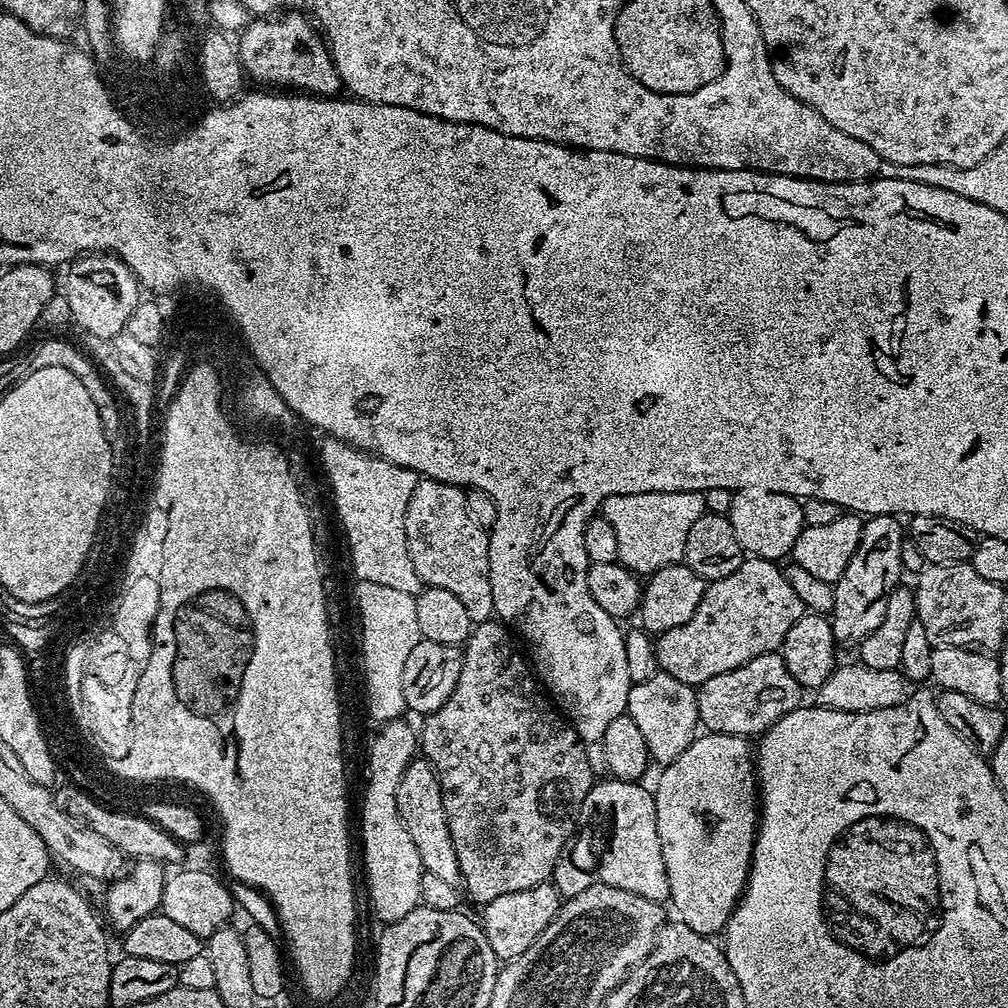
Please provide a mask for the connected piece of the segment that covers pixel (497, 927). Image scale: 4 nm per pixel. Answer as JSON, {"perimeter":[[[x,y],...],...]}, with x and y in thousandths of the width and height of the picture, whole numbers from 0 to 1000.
{"perimeter":[[[545,875],[530,879],[526,883],[513,883],[511,887],[498,887],[498,891],[490,891],[490,895],[479,898],[478,920],[493,953],[503,954],[526,942],[534,927],[538,927],[538,923],[542,923],[542,919],[548,917],[557,896],[558,890],[552,886],[552,880]]]}

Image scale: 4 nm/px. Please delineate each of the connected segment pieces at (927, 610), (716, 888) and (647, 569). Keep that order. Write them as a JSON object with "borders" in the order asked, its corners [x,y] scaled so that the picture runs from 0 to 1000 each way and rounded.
{"borders":[[[[963,559],[921,560],[908,572],[909,615],[919,625],[921,634],[930,640],[950,641],[968,645],[988,645],[997,636],[996,631],[996,587],[991,579],[978,577],[974,569],[965,565]]],[[[715,726],[695,727],[691,729],[689,734],[687,734],[685,740],[669,756],[660,759],[655,764],[656,768],[651,776],[651,782],[648,781],[647,784],[651,793],[653,835],[657,839],[657,855],[661,859],[661,871],[663,872],[663,893],[665,897],[671,900],[671,905],[675,908],[672,910],[677,916],[685,919],[685,923],[703,931],[717,926],[722,907],[726,904],[740,876],[742,859],[746,856],[746,836],[750,833],[752,820],[752,778],[749,769],[748,750],[745,739],[742,740],[742,738],[743,735],[736,730],[718,729]]],[[[646,488],[645,490],[609,490],[603,492],[597,501],[597,511],[605,522],[609,522],[609,531],[613,534],[613,548],[619,548],[619,553],[614,559],[618,560],[624,567],[642,573],[657,562],[676,559],[679,555],[681,530],[685,522],[698,511],[697,488]]]]}

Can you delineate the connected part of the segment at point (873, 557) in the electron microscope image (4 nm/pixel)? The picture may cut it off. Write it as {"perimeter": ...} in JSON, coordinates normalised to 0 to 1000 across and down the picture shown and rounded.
{"perimeter":[[[862,512],[853,521],[851,542],[825,584],[823,614],[830,640],[852,640],[875,621],[875,609],[879,609],[877,594],[894,578],[895,572],[892,544],[899,532],[891,517],[889,512]]]}

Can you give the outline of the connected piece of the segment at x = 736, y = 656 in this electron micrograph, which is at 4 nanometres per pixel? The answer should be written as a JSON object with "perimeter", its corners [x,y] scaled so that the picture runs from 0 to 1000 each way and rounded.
{"perimeter":[[[753,554],[735,555],[728,569],[705,576],[683,617],[650,632],[654,666],[692,681],[720,665],[728,665],[761,647],[771,646],[792,613],[799,610],[798,599],[788,589],[775,561]]]}

